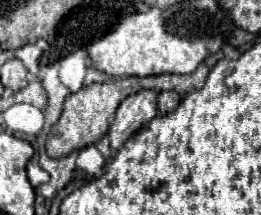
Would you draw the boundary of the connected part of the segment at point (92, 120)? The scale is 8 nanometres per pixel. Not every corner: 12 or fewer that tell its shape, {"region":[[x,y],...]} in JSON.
{"region":[[208,65],[190,75],[110,79],[64,101],[46,137],[48,157],[94,145],[116,107],[140,89],[190,93]]}

